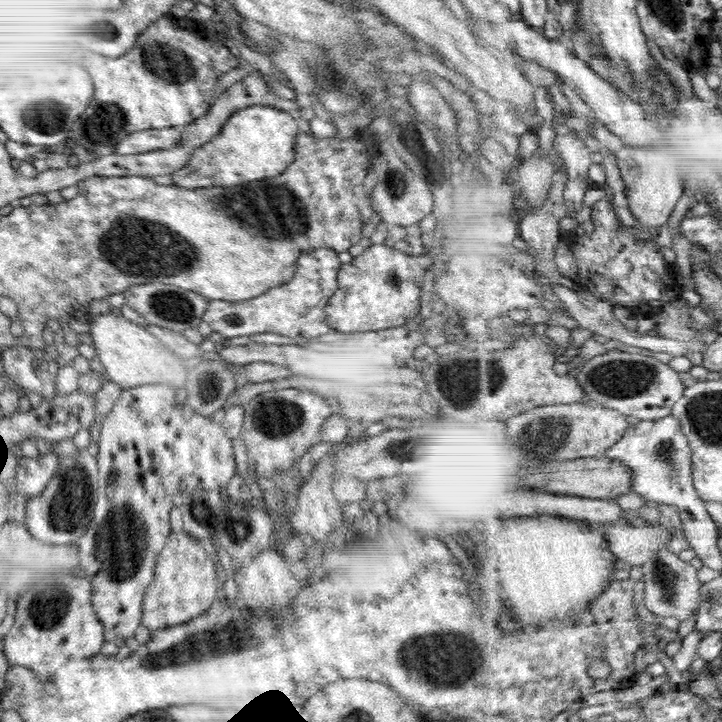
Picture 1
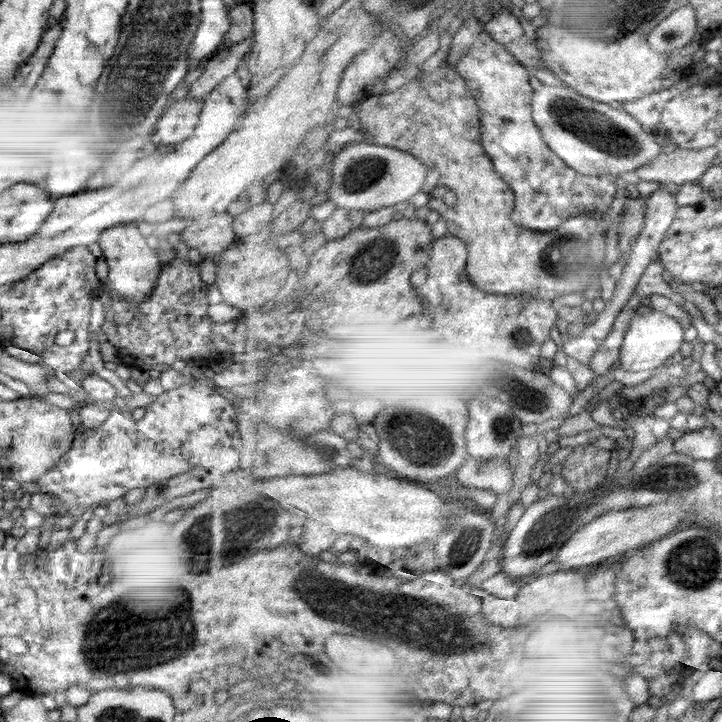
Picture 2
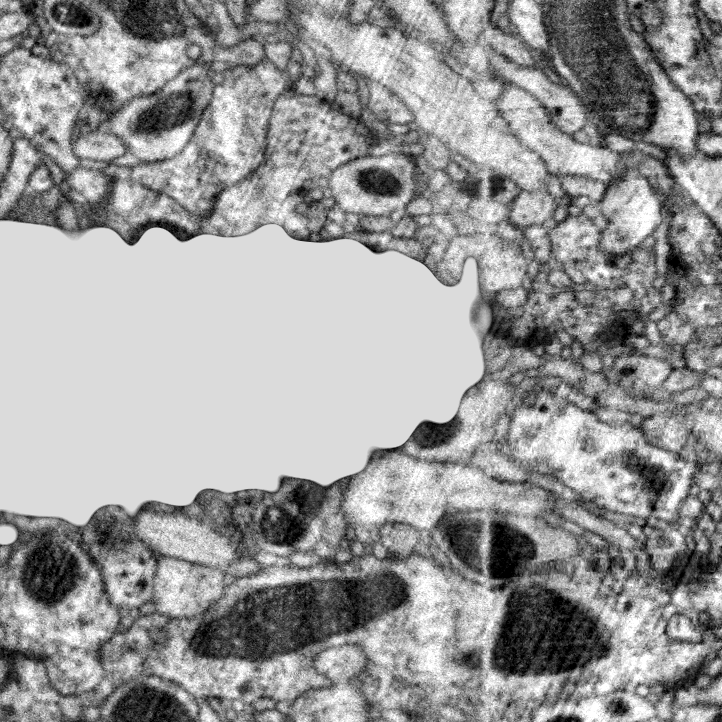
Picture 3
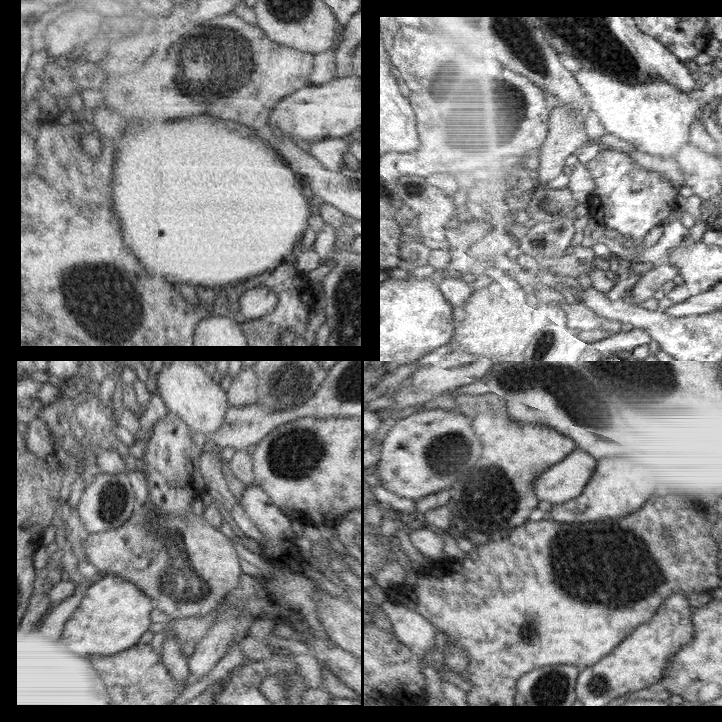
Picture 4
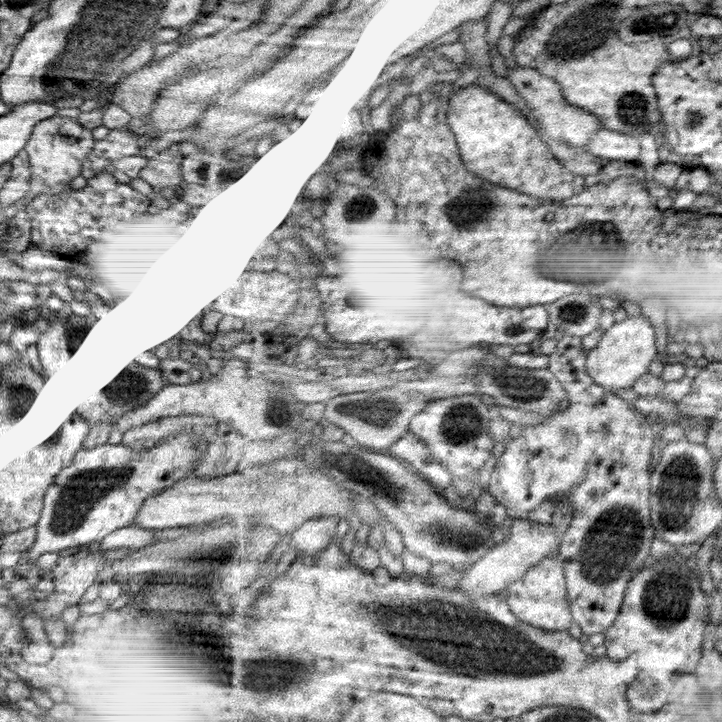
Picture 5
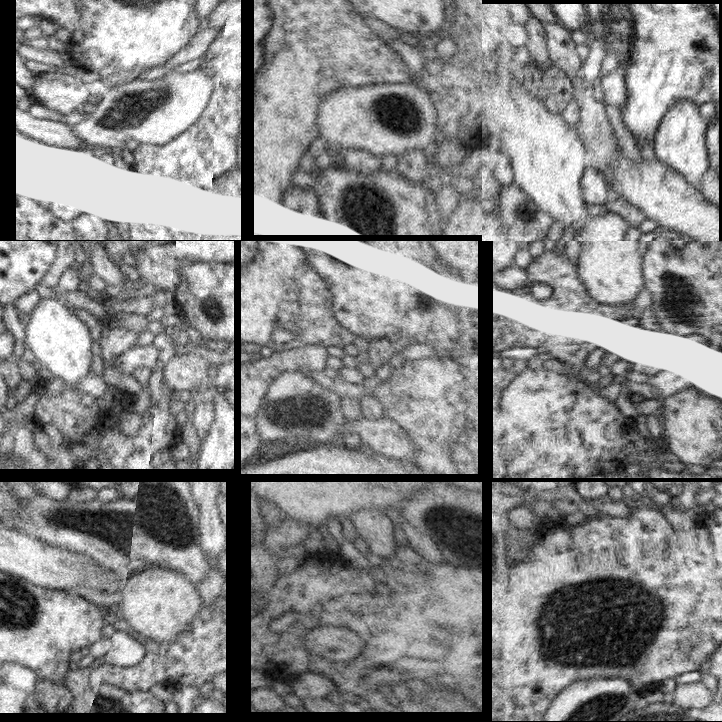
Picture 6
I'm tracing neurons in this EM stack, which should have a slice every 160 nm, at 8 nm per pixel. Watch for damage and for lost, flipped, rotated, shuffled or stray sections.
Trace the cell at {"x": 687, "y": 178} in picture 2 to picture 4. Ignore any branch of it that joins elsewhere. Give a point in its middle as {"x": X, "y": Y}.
{"x": 567, "y": 479}

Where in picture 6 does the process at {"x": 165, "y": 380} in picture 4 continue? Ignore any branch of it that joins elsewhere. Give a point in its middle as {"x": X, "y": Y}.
{"x": 63, "y": 343}

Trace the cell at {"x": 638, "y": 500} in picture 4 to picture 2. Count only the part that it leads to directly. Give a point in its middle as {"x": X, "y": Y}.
{"x": 546, "y": 188}

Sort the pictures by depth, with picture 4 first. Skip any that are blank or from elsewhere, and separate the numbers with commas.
4, 1, 5, 3, 2, 6

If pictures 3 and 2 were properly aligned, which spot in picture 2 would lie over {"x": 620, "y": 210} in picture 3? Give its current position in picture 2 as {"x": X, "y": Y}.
{"x": 129, "y": 227}

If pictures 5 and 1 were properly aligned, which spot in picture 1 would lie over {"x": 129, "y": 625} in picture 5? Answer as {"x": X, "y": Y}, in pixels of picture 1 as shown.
{"x": 593, "y": 591}

